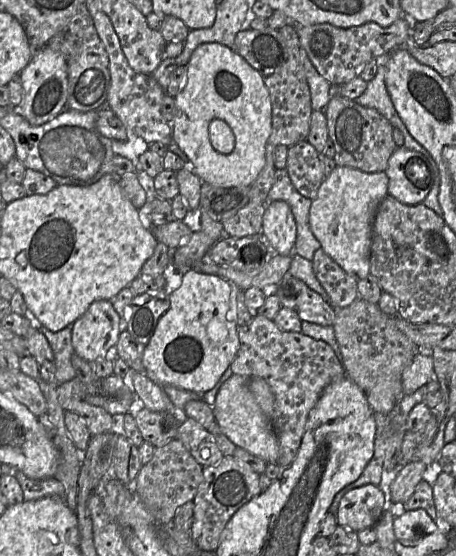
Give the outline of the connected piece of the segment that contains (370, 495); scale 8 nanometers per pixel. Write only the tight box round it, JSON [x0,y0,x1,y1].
[335,484,386,533]

